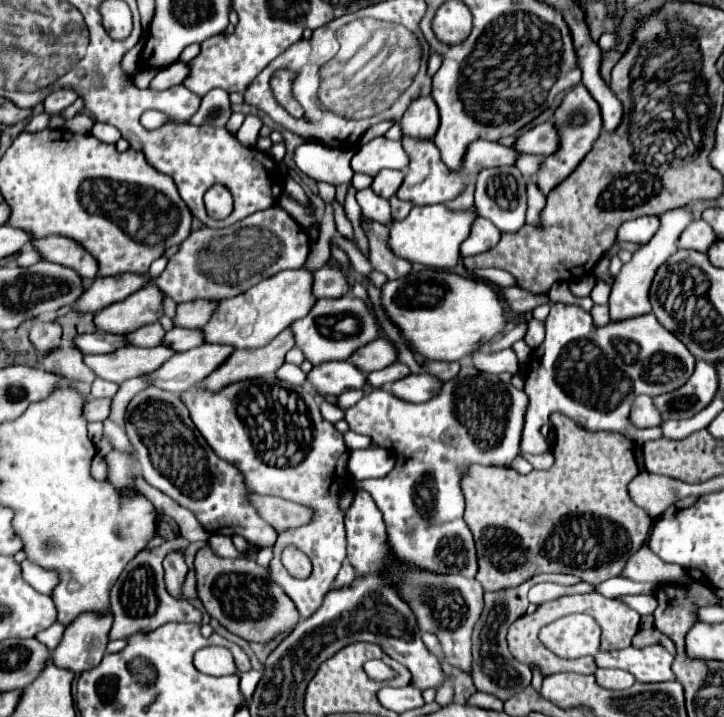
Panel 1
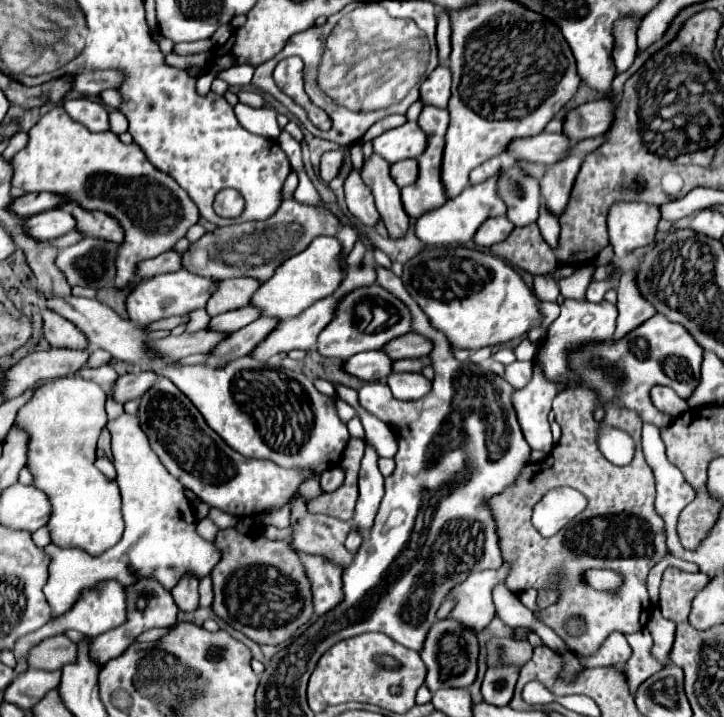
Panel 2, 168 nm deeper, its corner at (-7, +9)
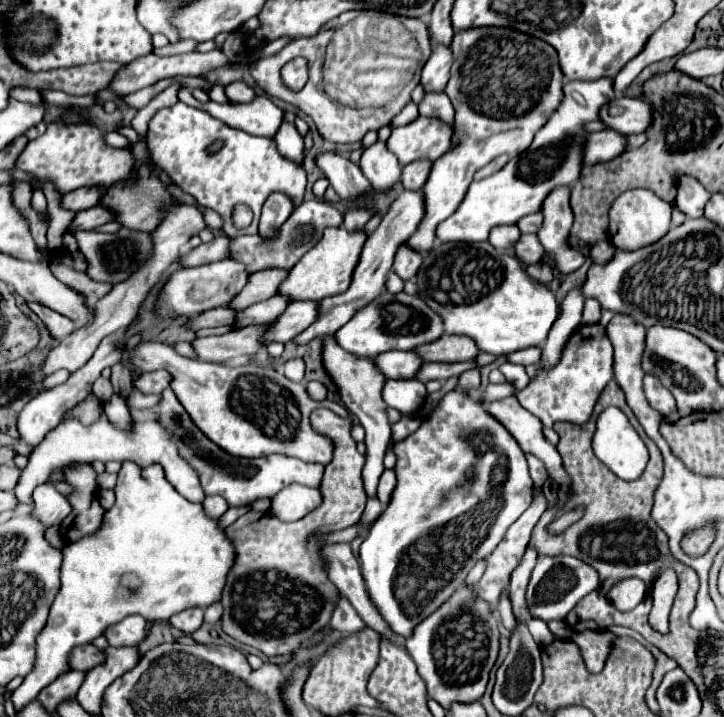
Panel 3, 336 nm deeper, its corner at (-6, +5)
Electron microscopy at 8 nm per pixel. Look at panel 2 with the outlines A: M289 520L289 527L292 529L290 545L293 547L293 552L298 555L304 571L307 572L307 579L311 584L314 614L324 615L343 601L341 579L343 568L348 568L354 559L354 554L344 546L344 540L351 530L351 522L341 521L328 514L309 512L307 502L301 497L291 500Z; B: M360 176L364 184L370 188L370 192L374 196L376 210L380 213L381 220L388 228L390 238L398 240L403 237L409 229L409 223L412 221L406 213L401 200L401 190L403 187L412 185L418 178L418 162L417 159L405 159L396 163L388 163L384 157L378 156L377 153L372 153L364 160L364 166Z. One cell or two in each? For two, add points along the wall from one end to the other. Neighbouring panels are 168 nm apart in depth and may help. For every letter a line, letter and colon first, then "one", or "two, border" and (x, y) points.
A: two, border (293, 547), (313, 555), (322, 555), (326, 559), (333, 560), (342, 568)
B: two, border (390, 164), (389, 175), (400, 190)

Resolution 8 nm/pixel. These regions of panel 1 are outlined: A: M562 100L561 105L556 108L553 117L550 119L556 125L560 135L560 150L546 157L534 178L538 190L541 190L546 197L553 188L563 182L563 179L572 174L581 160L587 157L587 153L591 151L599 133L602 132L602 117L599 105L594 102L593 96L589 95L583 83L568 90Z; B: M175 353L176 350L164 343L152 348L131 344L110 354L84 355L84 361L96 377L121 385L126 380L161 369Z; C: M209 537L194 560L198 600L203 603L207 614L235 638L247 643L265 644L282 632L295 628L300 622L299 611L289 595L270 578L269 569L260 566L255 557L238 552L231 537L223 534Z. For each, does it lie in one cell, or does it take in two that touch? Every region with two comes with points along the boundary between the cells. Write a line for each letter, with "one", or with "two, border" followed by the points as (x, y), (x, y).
A: one
B: one
C: two, border (207, 542), (210, 548), (222, 557), (237, 558), (244, 556)

